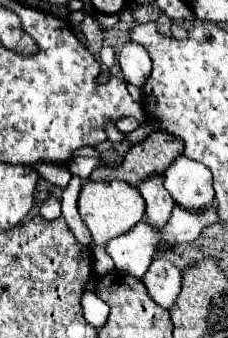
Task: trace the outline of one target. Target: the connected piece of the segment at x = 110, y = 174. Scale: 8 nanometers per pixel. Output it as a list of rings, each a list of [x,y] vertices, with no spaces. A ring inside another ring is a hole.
[[[151,132],[145,140],[131,146],[123,164],[117,168],[99,168],[87,180],[123,180],[131,186],[139,186],[143,178],[163,176],[171,162],[183,152],[183,142],[171,134]]]

